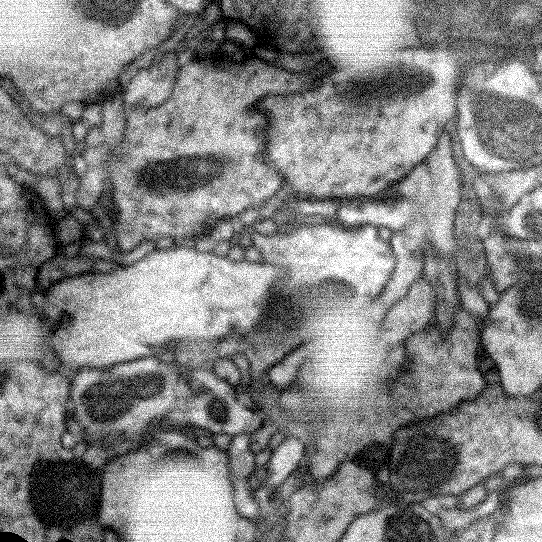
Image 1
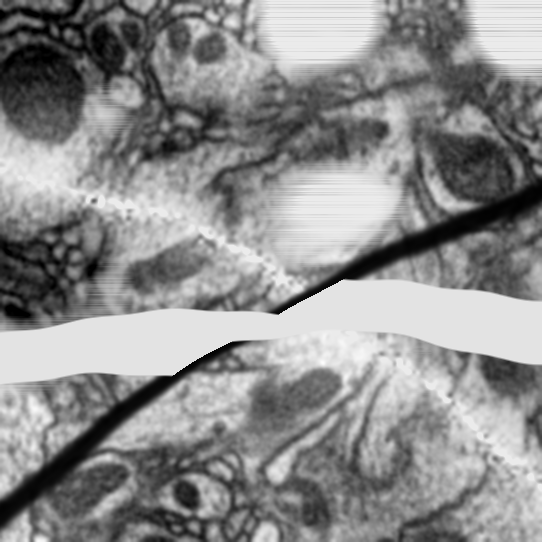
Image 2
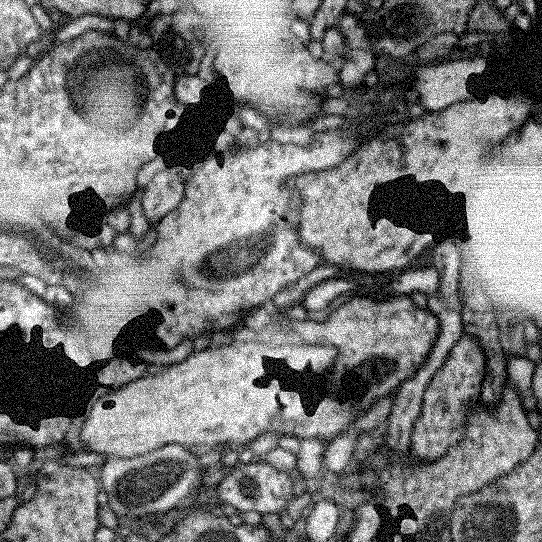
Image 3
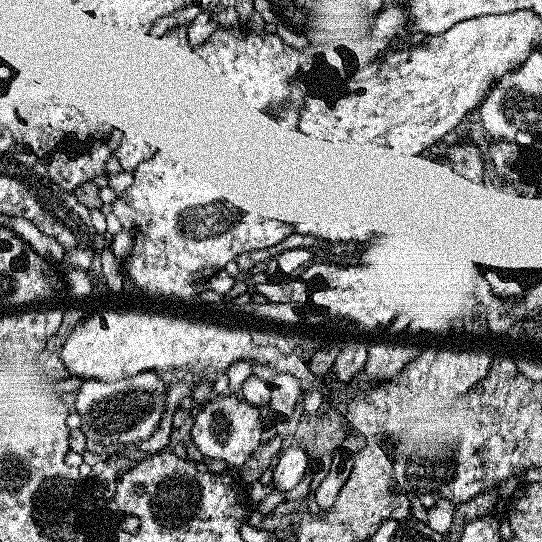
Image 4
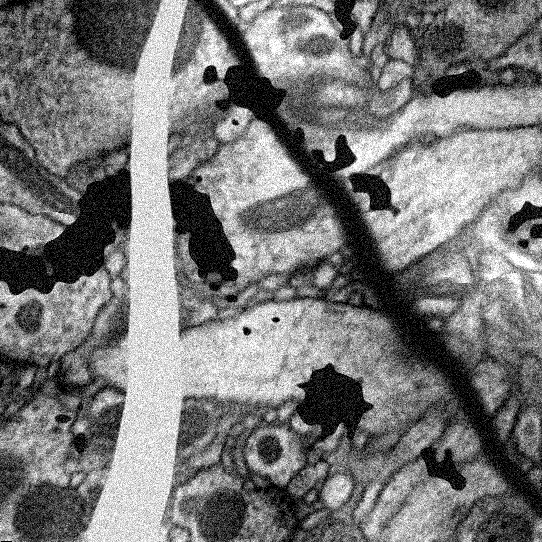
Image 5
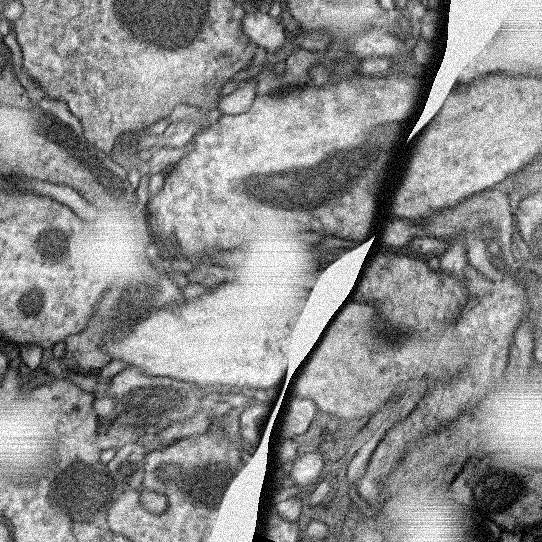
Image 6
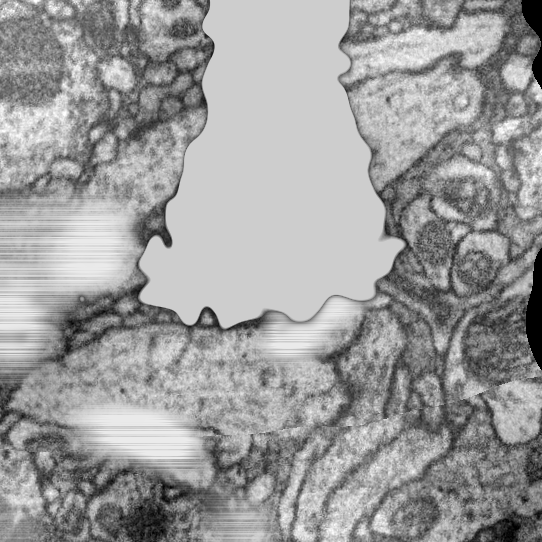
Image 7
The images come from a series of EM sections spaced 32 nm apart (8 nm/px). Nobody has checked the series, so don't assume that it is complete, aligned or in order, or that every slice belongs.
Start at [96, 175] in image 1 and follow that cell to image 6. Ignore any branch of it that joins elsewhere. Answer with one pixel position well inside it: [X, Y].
[156, 183]

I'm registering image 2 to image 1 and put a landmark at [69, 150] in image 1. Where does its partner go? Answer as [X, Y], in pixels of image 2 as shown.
[50, 271]

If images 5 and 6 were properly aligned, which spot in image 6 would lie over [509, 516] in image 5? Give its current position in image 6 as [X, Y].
[504, 470]

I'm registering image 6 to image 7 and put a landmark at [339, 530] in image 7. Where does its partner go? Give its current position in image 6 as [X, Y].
[413, 494]

